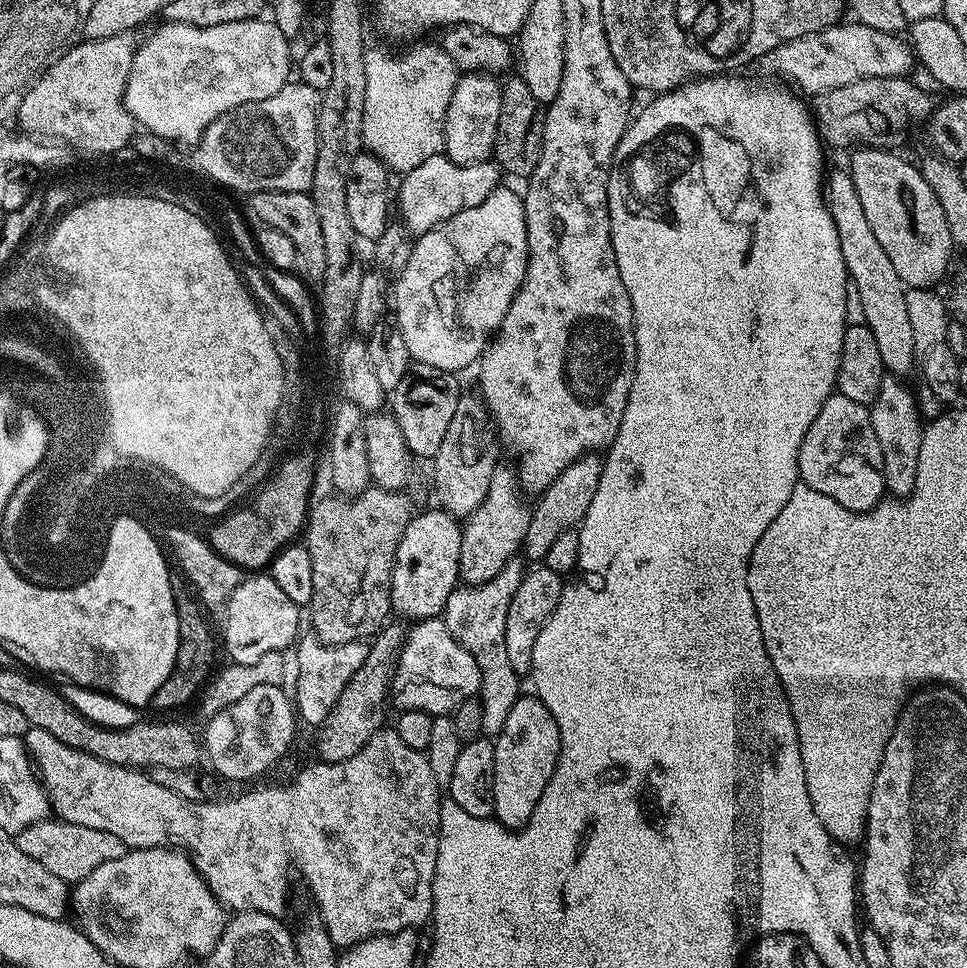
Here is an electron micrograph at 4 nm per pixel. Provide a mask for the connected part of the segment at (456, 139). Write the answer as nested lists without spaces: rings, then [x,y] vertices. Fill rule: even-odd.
[[[470,72],[457,79],[454,94],[450,94],[450,106],[446,110],[443,155],[449,156],[458,166],[487,164],[493,159],[496,150],[496,135],[498,134],[498,113],[502,111],[501,87],[499,79],[482,72]]]

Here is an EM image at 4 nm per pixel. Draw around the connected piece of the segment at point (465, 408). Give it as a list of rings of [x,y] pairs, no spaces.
[[[479,394],[461,395],[458,410],[454,410],[454,419],[446,430],[446,438],[442,438],[442,446],[438,454],[432,457],[432,488],[440,499],[439,507],[457,518],[466,518],[482,506],[482,498],[486,498],[486,490],[490,490],[490,478],[498,466],[496,460],[502,453],[502,445],[498,439],[492,415],[484,405],[484,397]]]

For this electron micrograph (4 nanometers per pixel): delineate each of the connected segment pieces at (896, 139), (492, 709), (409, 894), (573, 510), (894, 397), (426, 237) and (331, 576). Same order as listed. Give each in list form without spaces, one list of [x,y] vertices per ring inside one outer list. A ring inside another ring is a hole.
[[[866,76],[864,79],[859,80],[858,82],[850,82],[846,86],[838,86],[834,90],[829,92],[819,92],[817,96],[811,97],[810,100],[810,111],[812,114],[812,119],[816,125],[817,132],[820,133],[821,141],[833,144],[836,148],[844,148],[847,144],[852,144],[851,146],[864,145],[870,148],[886,148],[889,150],[899,149],[899,144],[903,142],[904,135],[908,132],[908,123],[911,120],[920,120],[923,121],[925,118],[932,115],[932,110],[934,107],[934,100],[931,100],[922,89],[919,88],[916,84],[911,84],[911,79],[908,78],[885,78],[883,76]]]
[[[512,559],[502,566],[494,578],[485,584],[457,586],[446,598],[446,606],[442,619],[446,630],[470,654],[474,654],[474,662],[480,671],[480,690],[478,699],[482,706],[482,733],[485,737],[495,738],[500,735],[502,726],[506,726],[506,717],[510,714],[510,706],[522,695],[521,677],[510,666],[510,657],[506,654],[506,614],[510,606],[510,598],[514,598],[514,590],[522,582],[525,565],[519,559]]]
[[[385,726],[372,735],[370,742],[366,742],[366,746],[362,746],[362,750],[358,750],[358,754],[354,754],[354,758],[346,758],[337,764],[315,762],[316,764],[310,765],[309,768],[302,769],[293,778],[292,784],[286,785],[285,788],[256,788],[252,793],[242,793],[237,800],[220,798],[215,802],[201,802],[182,798],[178,794],[174,794],[174,790],[166,790],[166,786],[158,786],[158,782],[154,782],[148,777],[147,771],[123,768],[117,764],[106,762],[102,758],[94,758],[80,748],[71,748],[66,746],[66,742],[58,742],[58,738],[54,738],[54,734],[50,734],[50,730],[29,727],[28,733],[22,739],[24,747],[28,749],[35,767],[38,769],[38,775],[44,785],[45,792],[48,794],[51,811],[59,819],[68,824],[86,826],[90,830],[102,830],[106,834],[114,834],[114,838],[121,840],[125,849],[128,850],[163,848],[166,841],[179,846],[185,853],[190,854],[193,866],[208,884],[208,889],[217,896],[225,909],[231,910],[233,913],[261,912],[277,918],[283,917],[285,915],[283,913],[284,899],[288,896],[288,871],[291,870],[293,864],[300,871],[300,876],[304,879],[304,884],[308,887],[308,892],[312,895],[317,910],[320,911],[319,923],[329,932],[329,936],[337,949],[347,950],[353,944],[368,940],[371,936],[389,936],[407,928],[416,930],[419,929],[419,924],[425,923],[424,925],[427,925],[431,921],[432,883],[434,882],[436,851],[440,837],[442,789],[435,781],[434,773],[430,770],[430,762],[427,761],[425,753],[410,750],[410,746],[406,746],[406,742],[402,742],[402,738],[398,738],[398,734],[391,727]],[[252,844],[260,844],[260,848],[264,848],[264,852],[252,852]],[[272,844],[284,844],[284,852],[280,852],[280,848],[272,848]]]
[[[599,455],[583,456],[570,466],[566,466],[566,470],[562,470],[562,474],[558,474],[558,478],[554,478],[551,486],[539,493],[537,500],[540,501],[531,505],[530,526],[526,526],[526,538],[522,549],[525,561],[543,561],[546,550],[550,550],[550,546],[554,543],[554,538],[558,538],[558,534],[562,534],[562,530],[576,528],[579,525],[586,510],[590,510],[590,501],[594,498],[594,490],[598,490],[598,478],[602,478],[603,469],[604,462]]]
[[[891,374],[885,375],[884,381],[878,386],[878,394],[870,406],[874,434],[878,438],[882,454],[884,486],[896,498],[907,498],[914,490],[918,474],[918,454],[925,429],[913,389],[908,389],[904,383],[903,379]]]
[[[497,186],[486,199],[478,202],[478,206],[470,206],[470,210],[462,210],[458,214],[454,214],[454,218],[450,218],[446,222],[442,222],[437,228],[431,228],[428,232],[423,233],[412,245],[410,260],[406,263],[404,272],[399,274],[394,284],[394,312],[396,308],[394,319],[396,325],[402,330],[402,338],[406,338],[406,350],[410,350],[412,359],[417,364],[438,366],[438,370],[446,370],[457,374],[463,373],[463,368],[468,368],[471,364],[473,367],[483,356],[485,348],[495,337],[496,331],[500,329],[500,323],[506,318],[506,314],[522,286],[526,266],[528,265],[528,235],[526,234],[524,201],[519,191],[511,192],[510,189],[504,187]]]
[[[369,486],[357,496],[331,494],[320,501],[317,499],[311,505],[302,543],[308,549],[314,569],[314,594],[310,611],[312,628],[316,631],[313,633],[321,644],[367,641],[385,627],[389,619],[387,616],[392,612],[392,571],[398,542],[402,542],[402,534],[414,515],[414,507],[404,494],[400,490]]]

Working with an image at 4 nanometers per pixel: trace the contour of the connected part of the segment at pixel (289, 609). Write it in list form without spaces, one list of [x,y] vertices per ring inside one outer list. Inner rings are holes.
[[[271,574],[245,575],[239,586],[230,594],[227,607],[222,613],[224,619],[222,648],[223,651],[224,648],[228,651],[227,659],[234,664],[253,664],[258,662],[258,658],[266,658],[266,654],[283,653],[284,648],[288,647],[291,649],[297,643],[296,631],[300,628],[300,612],[301,605],[290,602],[289,596],[279,588],[278,582],[274,582]]]

